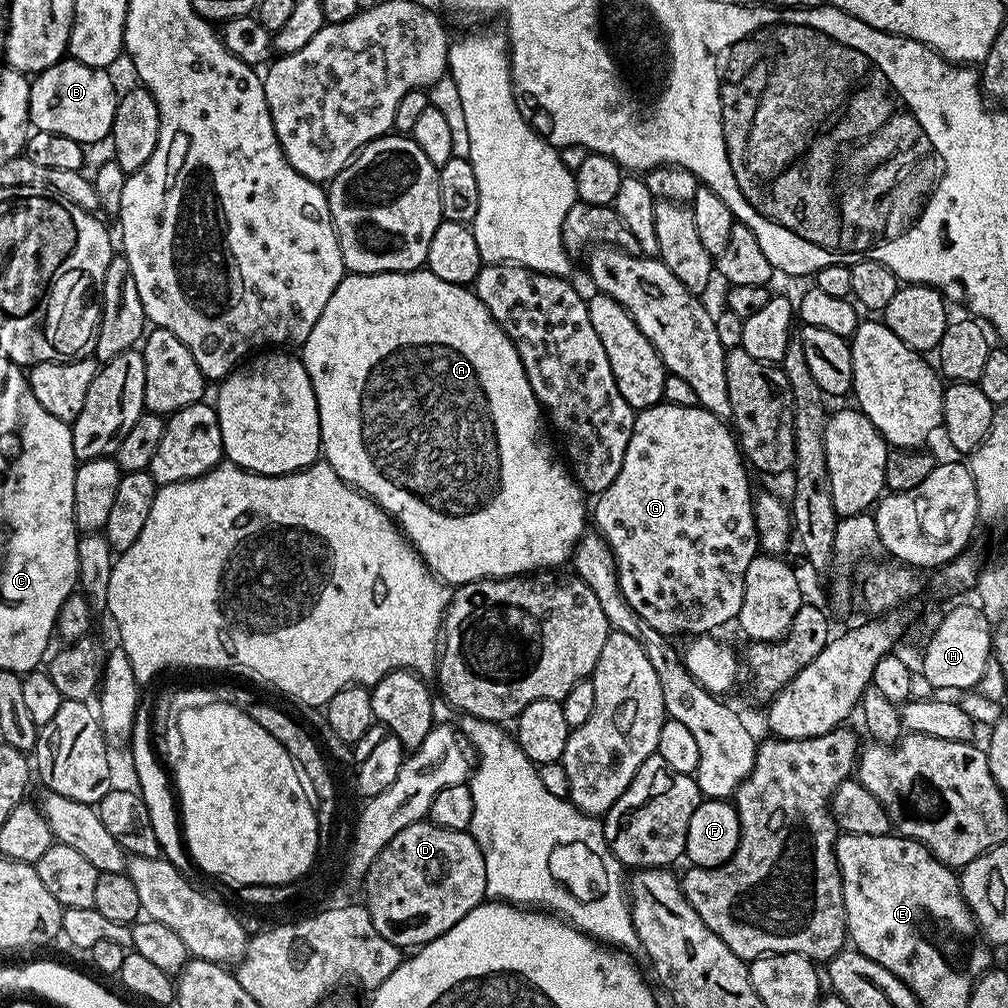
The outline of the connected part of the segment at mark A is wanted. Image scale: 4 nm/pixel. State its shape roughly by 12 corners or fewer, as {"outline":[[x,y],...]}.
{"outline":[[427,270],[302,346],[323,459],[445,585],[590,520],[512,339]]}

